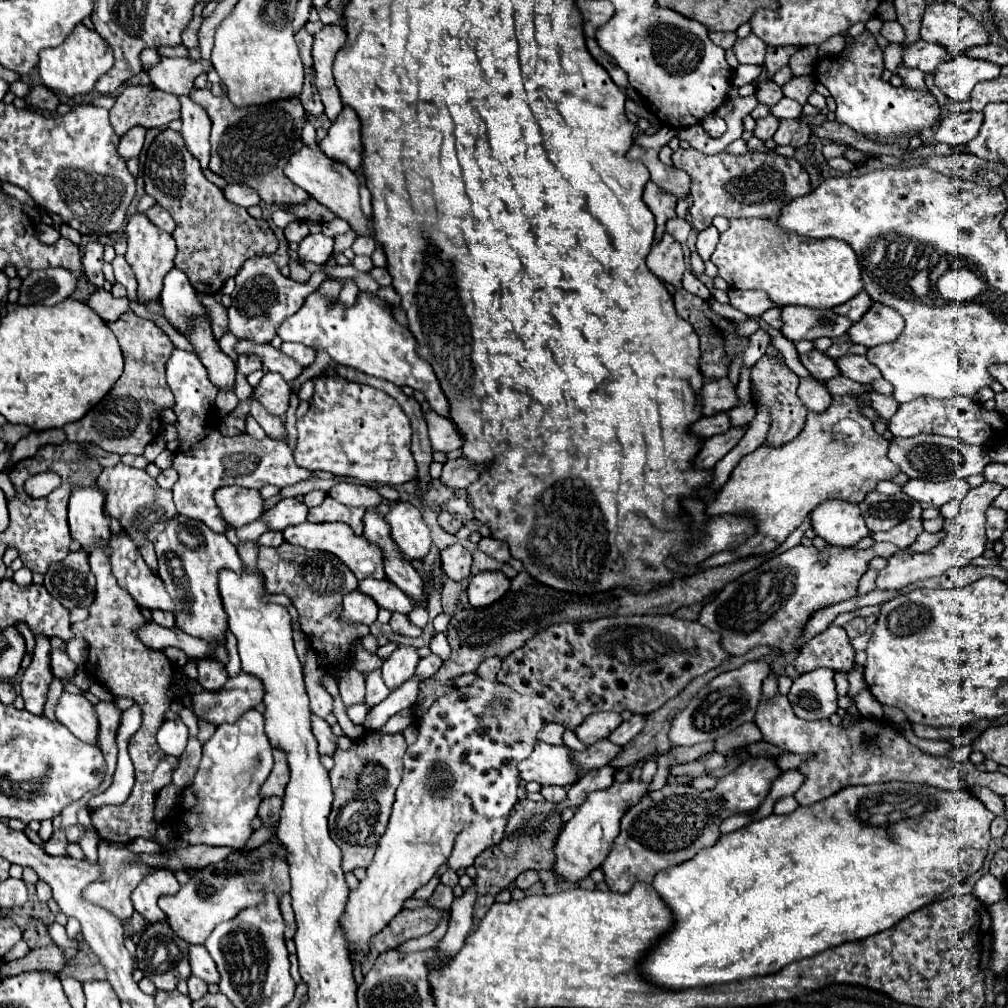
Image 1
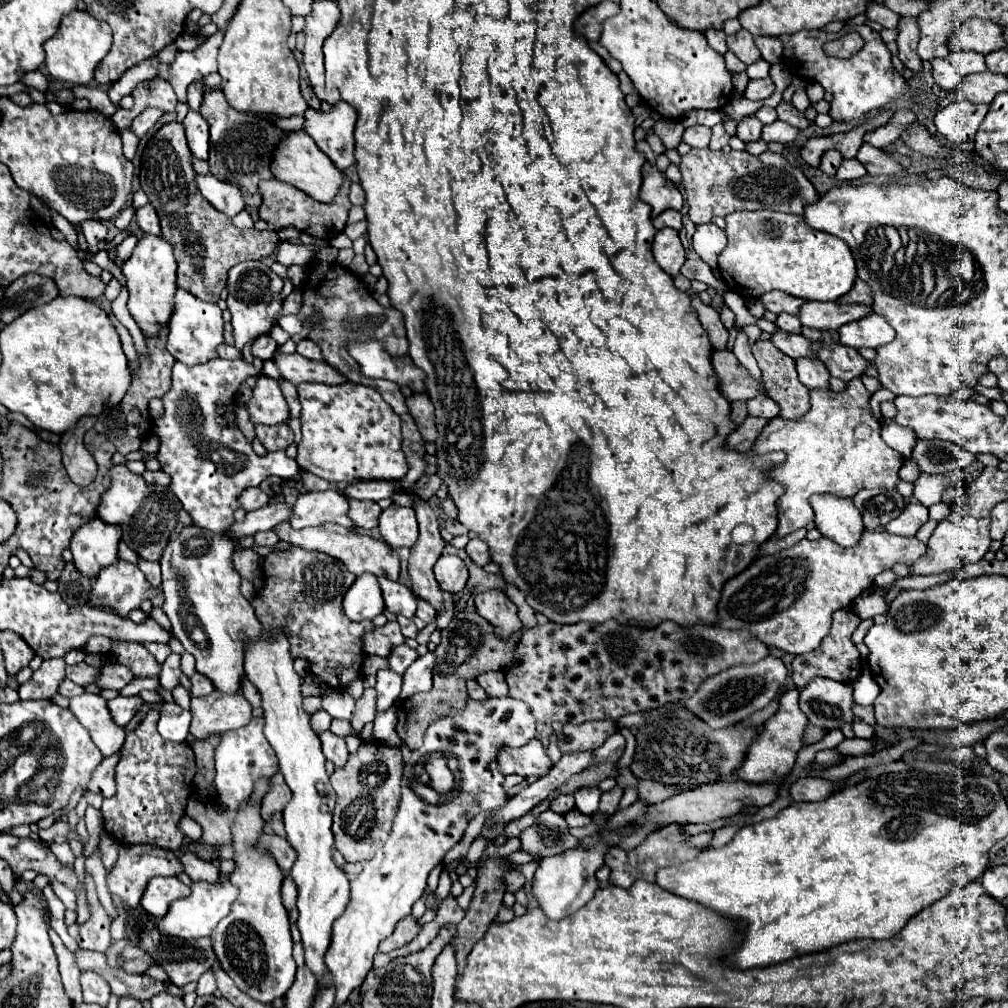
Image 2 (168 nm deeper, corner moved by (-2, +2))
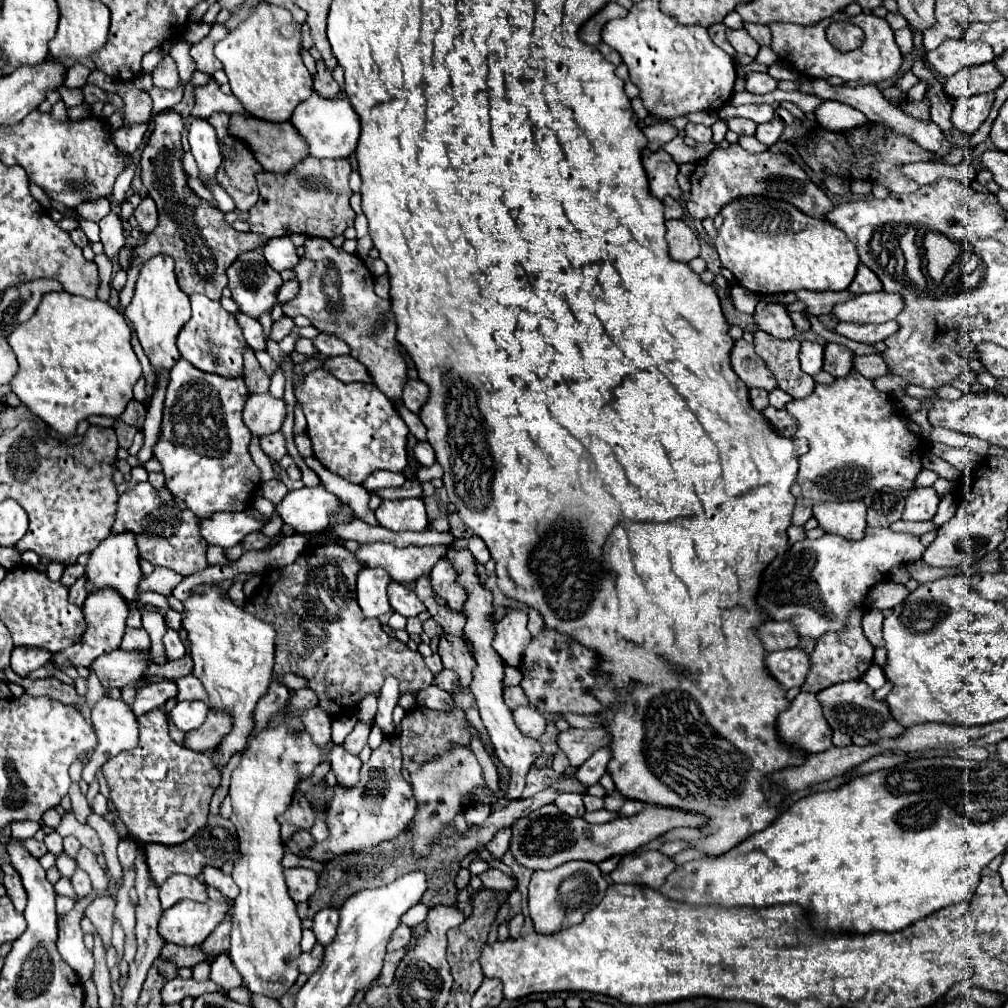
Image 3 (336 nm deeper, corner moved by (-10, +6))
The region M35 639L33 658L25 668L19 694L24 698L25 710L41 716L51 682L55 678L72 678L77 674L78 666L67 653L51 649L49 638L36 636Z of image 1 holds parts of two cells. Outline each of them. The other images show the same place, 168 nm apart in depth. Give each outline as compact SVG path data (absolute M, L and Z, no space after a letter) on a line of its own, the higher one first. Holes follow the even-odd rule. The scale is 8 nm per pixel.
M44 636L35 637L35 649L32 661L25 668L20 692L24 698L24 708L34 715L43 715L44 705L51 682L55 680L51 671L51 645L49 638Z
M51 649L51 671L55 678L72 678L77 674L77 669L77 664L68 657L67 653Z

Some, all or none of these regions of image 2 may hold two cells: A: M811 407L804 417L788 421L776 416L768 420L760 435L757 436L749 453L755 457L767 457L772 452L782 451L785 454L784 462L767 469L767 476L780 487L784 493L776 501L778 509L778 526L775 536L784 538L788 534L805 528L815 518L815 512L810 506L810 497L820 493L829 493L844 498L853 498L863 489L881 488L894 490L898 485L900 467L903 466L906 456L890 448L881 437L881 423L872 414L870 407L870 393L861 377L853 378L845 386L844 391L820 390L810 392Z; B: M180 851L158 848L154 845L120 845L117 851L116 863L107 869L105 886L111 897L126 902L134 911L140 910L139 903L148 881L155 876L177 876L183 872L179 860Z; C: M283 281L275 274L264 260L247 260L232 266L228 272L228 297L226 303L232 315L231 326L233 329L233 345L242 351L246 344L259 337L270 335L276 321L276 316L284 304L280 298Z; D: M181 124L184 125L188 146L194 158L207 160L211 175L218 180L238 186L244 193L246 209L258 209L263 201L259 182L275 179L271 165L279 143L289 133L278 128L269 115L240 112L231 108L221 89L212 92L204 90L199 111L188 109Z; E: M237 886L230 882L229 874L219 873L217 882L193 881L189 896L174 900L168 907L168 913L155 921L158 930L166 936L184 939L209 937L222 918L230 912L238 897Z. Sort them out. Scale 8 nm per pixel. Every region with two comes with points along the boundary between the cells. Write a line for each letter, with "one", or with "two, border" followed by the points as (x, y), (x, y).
A: one
B: one
C: one
D: two, border (199, 110), (199, 113), (209, 125), (210, 145), (207, 161)
E: one

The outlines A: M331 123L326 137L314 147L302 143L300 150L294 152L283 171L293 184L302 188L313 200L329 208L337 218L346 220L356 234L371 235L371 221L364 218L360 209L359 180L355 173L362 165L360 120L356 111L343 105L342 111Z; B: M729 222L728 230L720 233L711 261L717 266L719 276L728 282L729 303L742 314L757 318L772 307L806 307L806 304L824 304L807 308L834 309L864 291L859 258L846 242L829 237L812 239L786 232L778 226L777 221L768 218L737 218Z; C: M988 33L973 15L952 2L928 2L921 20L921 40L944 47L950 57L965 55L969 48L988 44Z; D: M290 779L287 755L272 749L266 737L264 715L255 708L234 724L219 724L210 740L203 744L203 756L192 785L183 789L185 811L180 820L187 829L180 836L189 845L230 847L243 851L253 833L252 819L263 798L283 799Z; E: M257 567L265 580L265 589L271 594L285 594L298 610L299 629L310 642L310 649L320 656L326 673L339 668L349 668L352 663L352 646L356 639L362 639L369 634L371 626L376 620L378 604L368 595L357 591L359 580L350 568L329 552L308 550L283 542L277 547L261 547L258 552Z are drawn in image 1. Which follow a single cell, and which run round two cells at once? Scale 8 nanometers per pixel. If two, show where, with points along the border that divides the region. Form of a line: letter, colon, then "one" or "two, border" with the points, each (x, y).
A: two, border (318, 144), (331, 159), (343, 163), (354, 171)
B: two, border (730, 289), (761, 289), (777, 306)
C: one
D: two, border (273, 749), (272, 767), (259, 788), (262, 798)
E: two, border (355, 590), (350, 591), (342, 599), (340, 618), (344, 622), (358, 622), (369, 626)

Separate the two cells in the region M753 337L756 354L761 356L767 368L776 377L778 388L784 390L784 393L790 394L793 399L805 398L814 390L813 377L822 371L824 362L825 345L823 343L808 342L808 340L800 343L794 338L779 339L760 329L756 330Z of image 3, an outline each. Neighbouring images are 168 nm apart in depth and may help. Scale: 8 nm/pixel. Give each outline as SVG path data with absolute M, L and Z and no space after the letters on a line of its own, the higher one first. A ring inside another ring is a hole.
M760 329L753 334L756 354L774 374L777 387L793 399L805 398L815 387L815 380L801 370L800 342L794 338L779 339Z
M805 340L805 342L800 343L799 362L801 370L805 374L814 377L816 373L822 371L824 350L825 345L819 343L819 341L808 342L808 340Z

